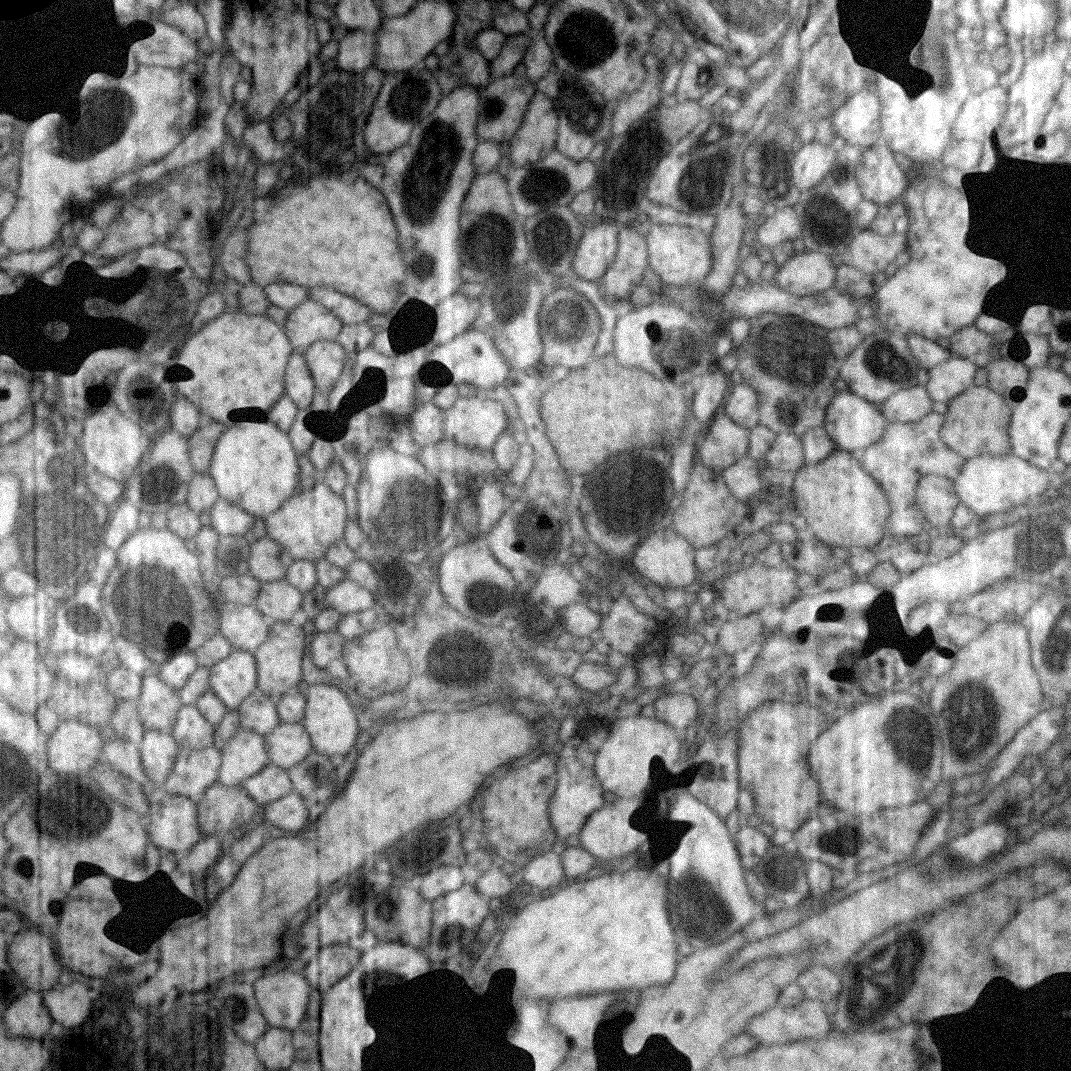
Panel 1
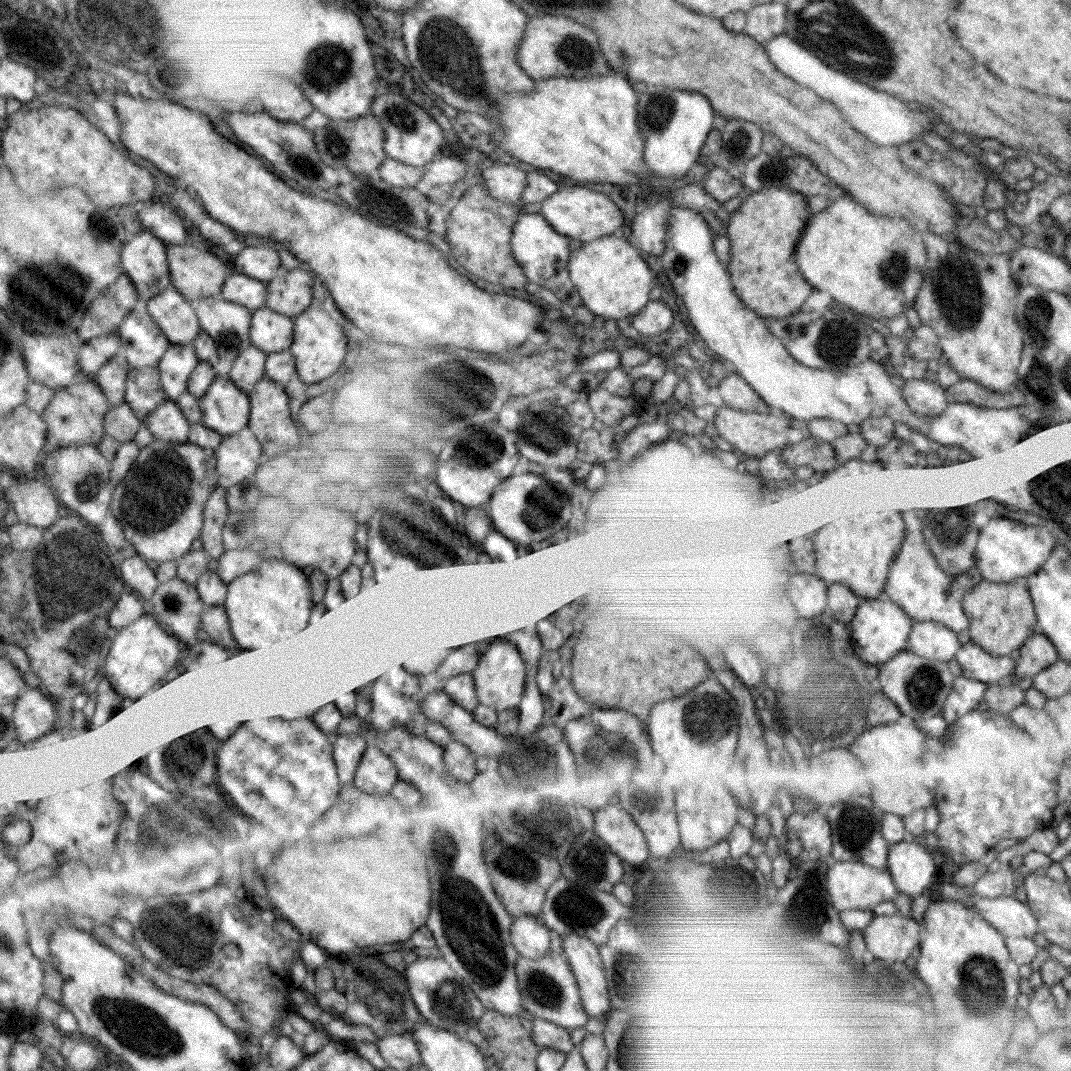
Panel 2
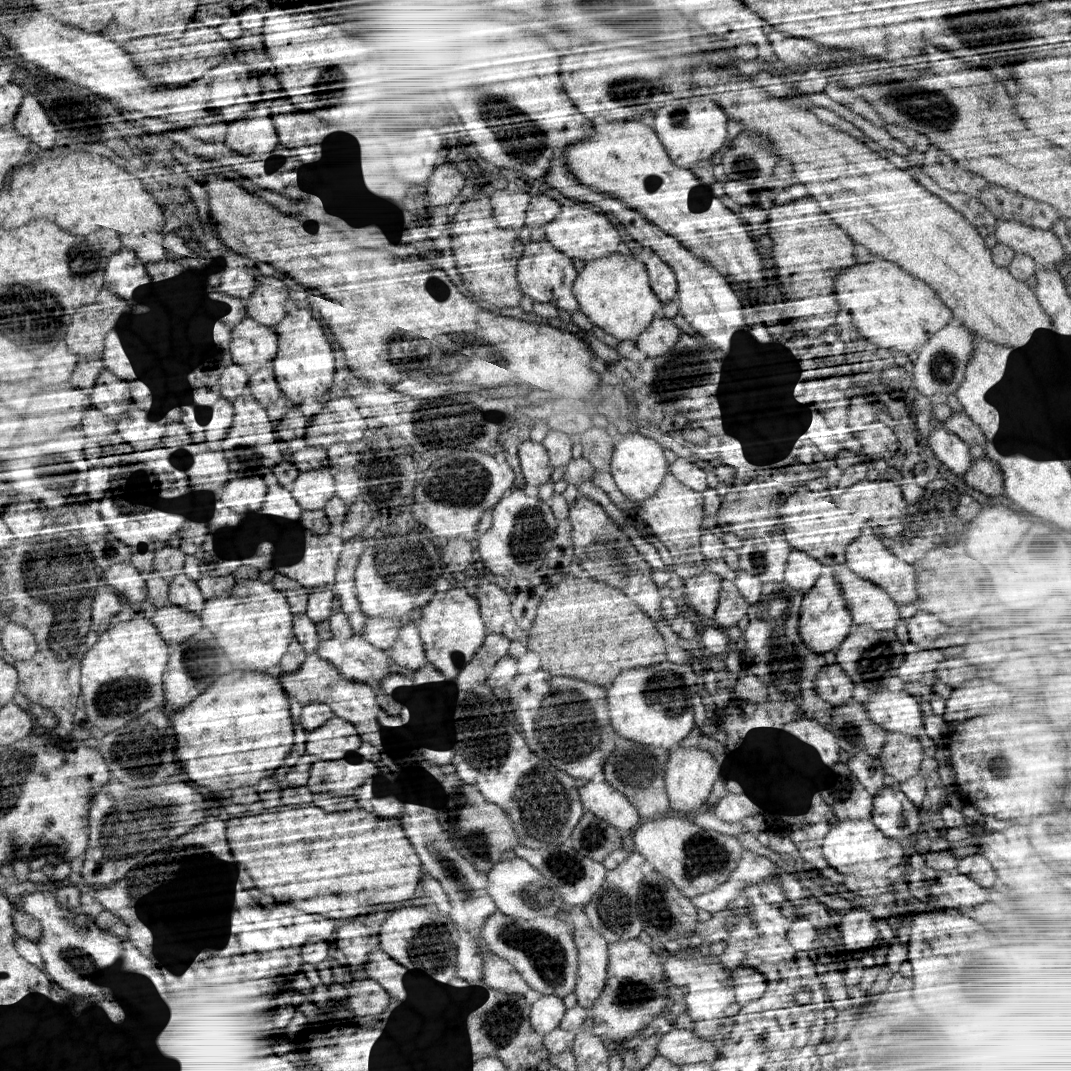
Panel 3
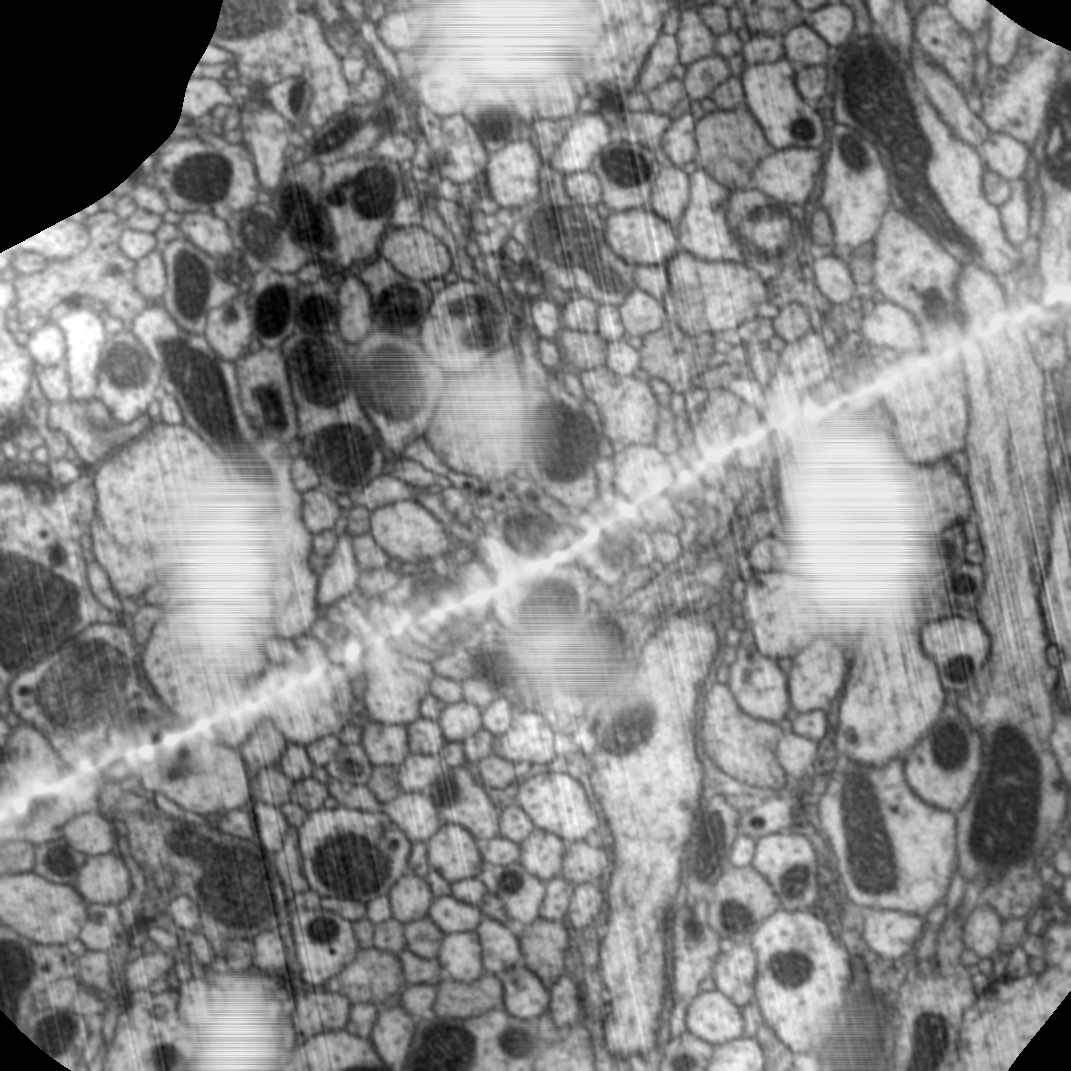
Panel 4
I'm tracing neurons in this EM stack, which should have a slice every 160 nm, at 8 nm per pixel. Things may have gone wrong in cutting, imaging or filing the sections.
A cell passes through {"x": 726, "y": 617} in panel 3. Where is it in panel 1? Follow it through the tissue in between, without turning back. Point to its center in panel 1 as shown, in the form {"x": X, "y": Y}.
{"x": 740, "y": 408}

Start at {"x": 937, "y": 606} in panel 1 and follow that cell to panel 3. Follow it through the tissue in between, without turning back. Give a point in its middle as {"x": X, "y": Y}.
{"x": 947, "y": 447}

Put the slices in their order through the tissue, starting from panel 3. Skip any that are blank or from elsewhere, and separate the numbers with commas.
3, 4, 2, 1

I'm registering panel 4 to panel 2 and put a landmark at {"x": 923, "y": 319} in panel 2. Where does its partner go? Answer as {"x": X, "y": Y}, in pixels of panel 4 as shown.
{"x": 906, "y": 340}

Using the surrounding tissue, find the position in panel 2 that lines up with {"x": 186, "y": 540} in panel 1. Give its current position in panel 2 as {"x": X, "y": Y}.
{"x": 194, "y": 554}

